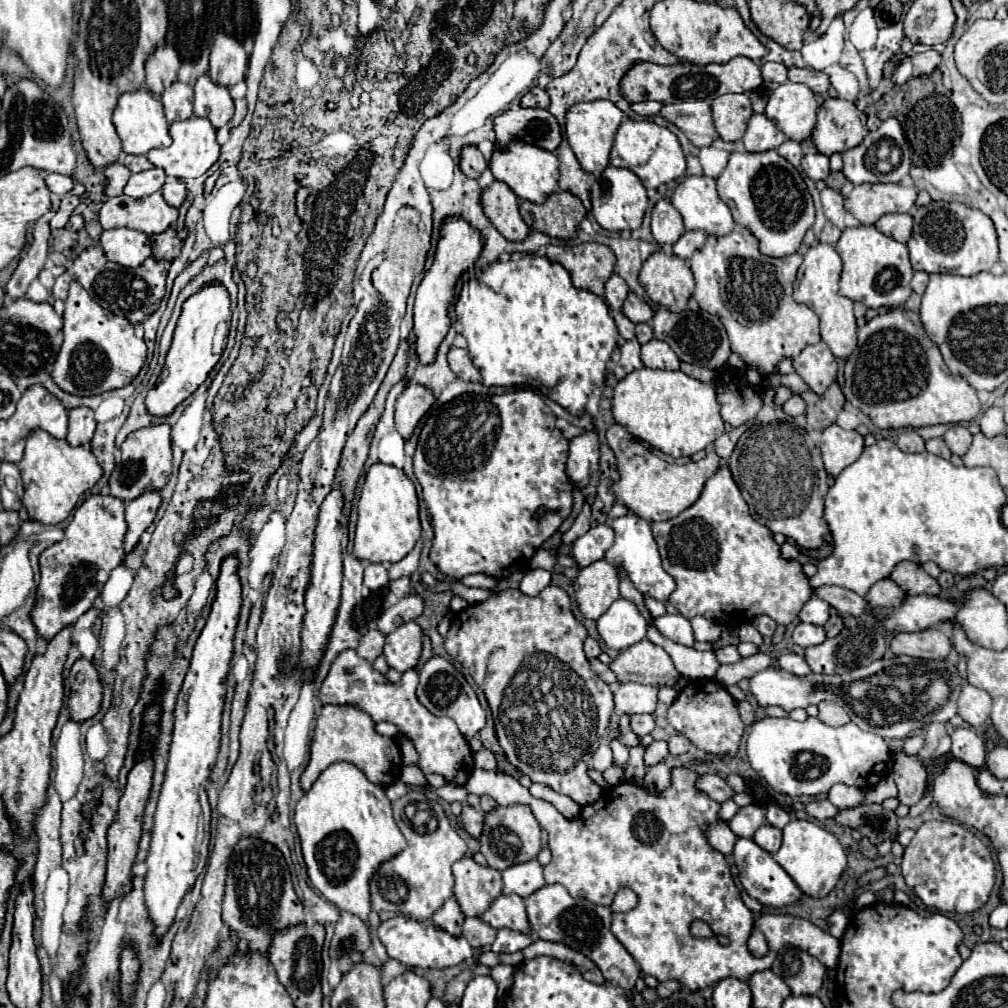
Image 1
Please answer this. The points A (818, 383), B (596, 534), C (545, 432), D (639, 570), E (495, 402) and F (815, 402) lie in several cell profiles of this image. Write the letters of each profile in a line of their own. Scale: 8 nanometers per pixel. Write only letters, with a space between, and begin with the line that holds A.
A
B
C E
D
F

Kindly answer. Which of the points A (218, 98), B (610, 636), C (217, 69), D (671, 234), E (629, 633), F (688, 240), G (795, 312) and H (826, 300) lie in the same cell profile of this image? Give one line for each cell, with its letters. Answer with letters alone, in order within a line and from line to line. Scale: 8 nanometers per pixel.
A
B E
C
D
F
G
H

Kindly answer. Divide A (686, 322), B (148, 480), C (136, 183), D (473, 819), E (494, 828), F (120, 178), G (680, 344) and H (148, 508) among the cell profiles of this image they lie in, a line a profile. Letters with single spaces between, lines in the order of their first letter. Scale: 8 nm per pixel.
A G
B
C
D
E
F
H

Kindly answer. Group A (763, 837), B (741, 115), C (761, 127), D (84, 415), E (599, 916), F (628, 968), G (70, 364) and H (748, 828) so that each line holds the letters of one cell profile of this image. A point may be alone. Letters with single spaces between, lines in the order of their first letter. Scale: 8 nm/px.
A
B
C
D
E F
G
H

